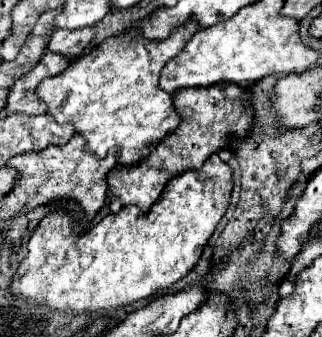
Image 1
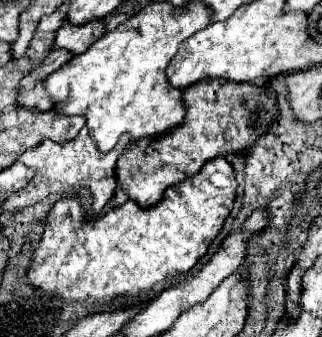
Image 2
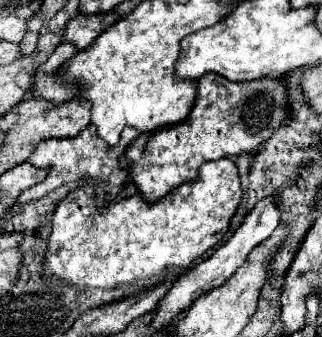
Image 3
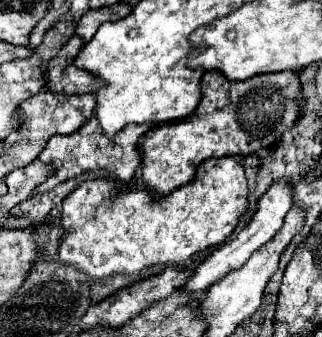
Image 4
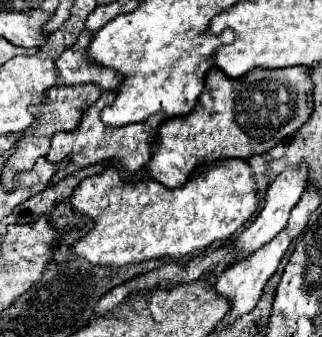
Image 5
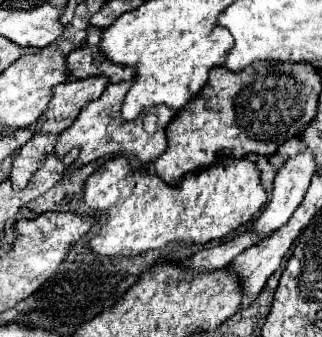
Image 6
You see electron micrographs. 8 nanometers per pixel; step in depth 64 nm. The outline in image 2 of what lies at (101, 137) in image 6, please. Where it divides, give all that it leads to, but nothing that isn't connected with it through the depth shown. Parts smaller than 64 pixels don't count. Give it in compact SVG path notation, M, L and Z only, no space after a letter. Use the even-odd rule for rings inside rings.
M82 128L80 134L74 140L66 142L64 146L60 146L52 140L44 140L40 146L26 150L18 158L18 162L22 162L26 168L34 170L34 178L32 178L32 182L28 182L28 186L24 186L22 190L14 192L12 196L8 196L4 200L2 212L14 212L14 210L32 206L50 194L72 190L76 184L82 184L84 188L88 188L92 192L92 212L100 212L104 208L104 204L112 198L114 188L118 186L116 178L114 178L114 168L116 168L118 156L124 152L126 146L128 146L128 136L122 136L122 140L118 142L116 148L102 154L96 148L96 144L92 142L92 138L88 136L86 128Z

